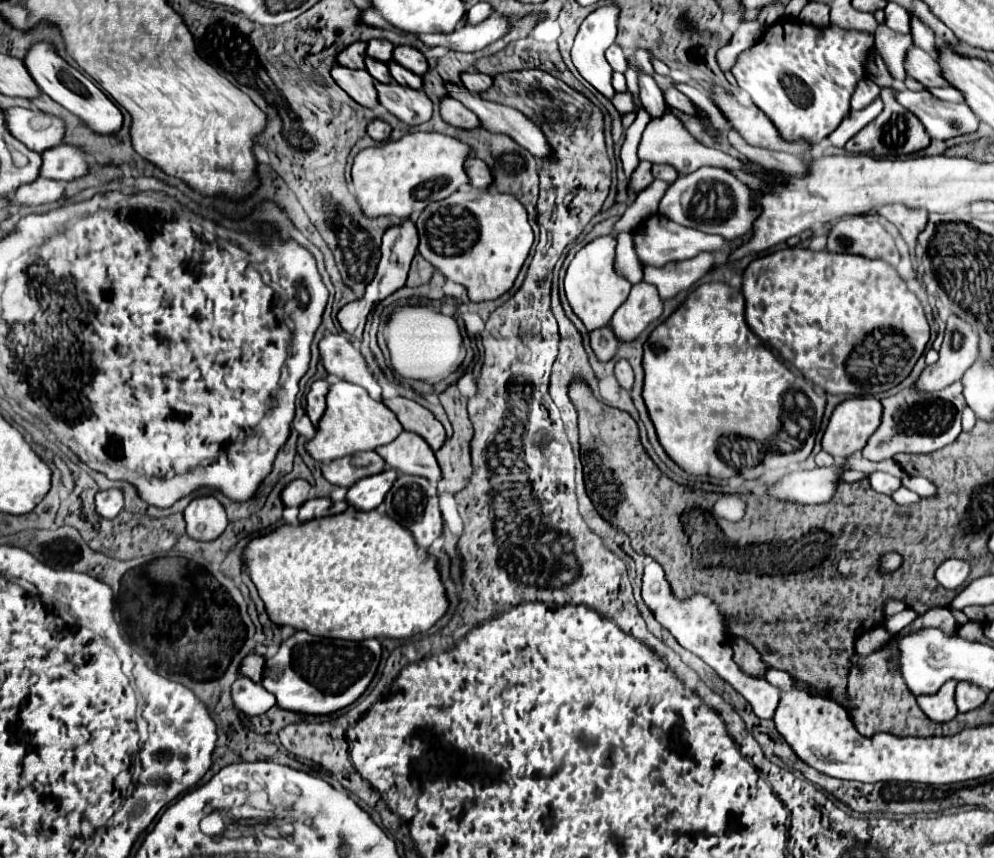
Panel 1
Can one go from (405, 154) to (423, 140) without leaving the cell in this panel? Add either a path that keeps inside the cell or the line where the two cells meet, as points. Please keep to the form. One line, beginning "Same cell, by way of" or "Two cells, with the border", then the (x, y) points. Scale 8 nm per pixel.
Same cell, by way of (412, 154)

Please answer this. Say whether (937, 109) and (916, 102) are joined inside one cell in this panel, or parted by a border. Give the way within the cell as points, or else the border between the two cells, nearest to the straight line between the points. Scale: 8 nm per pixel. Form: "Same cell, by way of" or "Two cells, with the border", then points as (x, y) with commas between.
Same cell, by way of (927, 108)

